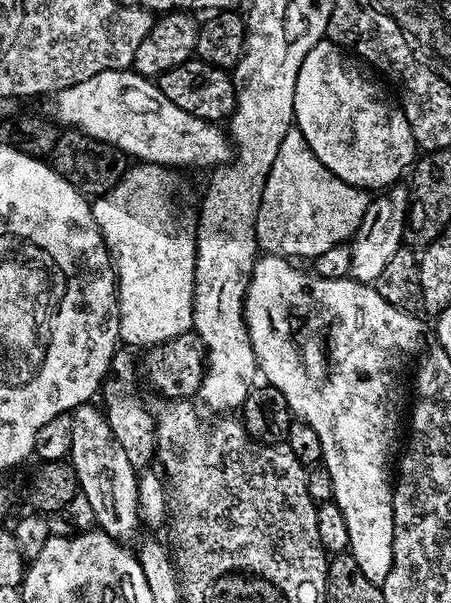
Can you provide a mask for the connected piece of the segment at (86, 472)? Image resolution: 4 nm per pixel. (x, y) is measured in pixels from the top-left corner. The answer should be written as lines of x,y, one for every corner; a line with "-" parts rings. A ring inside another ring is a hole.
80,404
73,409
71,417
74,429
68,460
79,480
80,491
86,495
94,511
95,525
112,539
128,542
142,521
138,470
97,405

